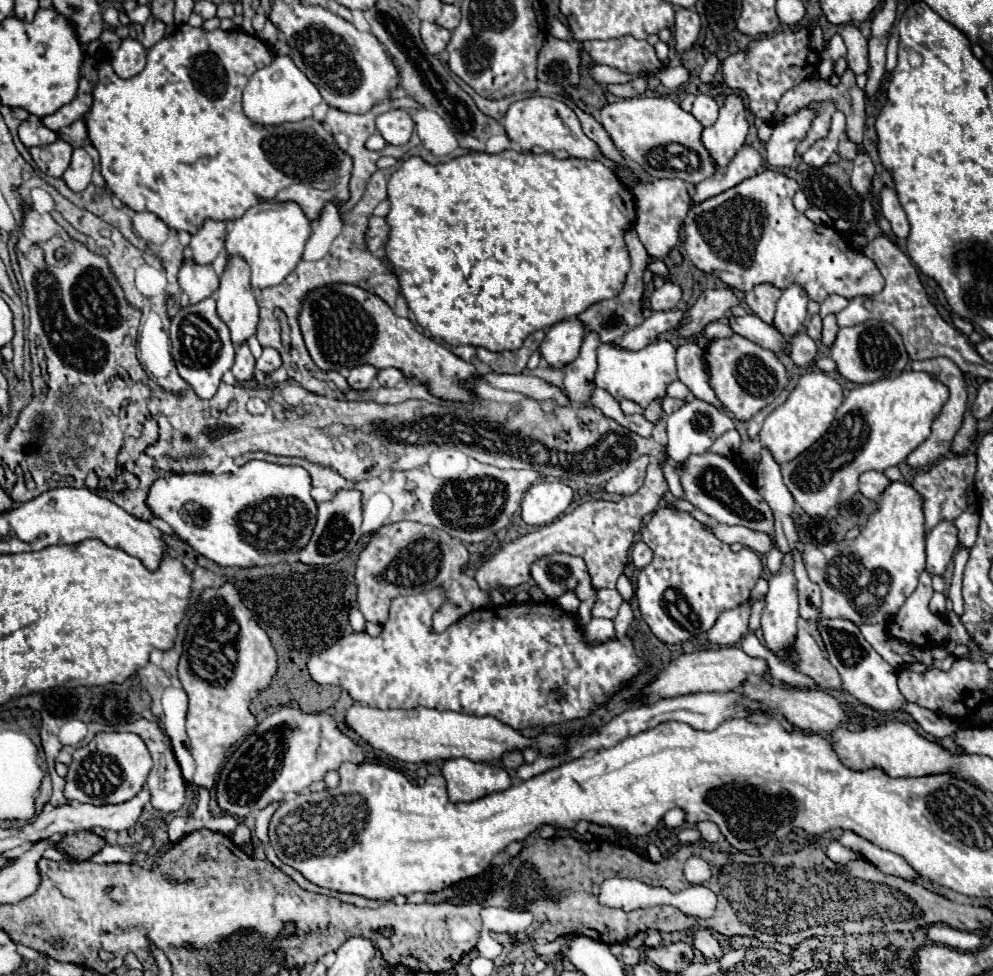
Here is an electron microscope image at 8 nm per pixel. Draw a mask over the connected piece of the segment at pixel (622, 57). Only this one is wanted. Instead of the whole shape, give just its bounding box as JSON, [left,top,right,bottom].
[584,36,662,72]

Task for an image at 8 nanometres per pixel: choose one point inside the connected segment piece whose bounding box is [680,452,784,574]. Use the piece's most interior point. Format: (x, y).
(711, 482)

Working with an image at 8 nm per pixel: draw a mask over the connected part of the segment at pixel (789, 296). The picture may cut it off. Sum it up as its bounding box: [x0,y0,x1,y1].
[774,284,808,338]

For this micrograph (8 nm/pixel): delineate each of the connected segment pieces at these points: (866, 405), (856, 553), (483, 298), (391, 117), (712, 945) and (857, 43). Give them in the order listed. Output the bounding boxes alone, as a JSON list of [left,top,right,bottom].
[[782,372,948,518],[804,482,926,626],[386,150,636,352],[376,110,414,144],[690,926,722,958],[842,26,868,76]]

